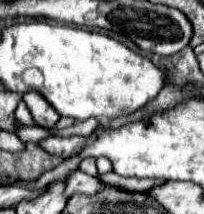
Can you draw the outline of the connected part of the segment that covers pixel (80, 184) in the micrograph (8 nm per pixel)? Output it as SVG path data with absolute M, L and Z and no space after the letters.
M74 171L68 179L66 179L66 187L64 187L64 195L72 197L76 193L86 193L86 195L94 195L94 191L104 189L106 185L100 183L98 177L86 175L82 171Z

